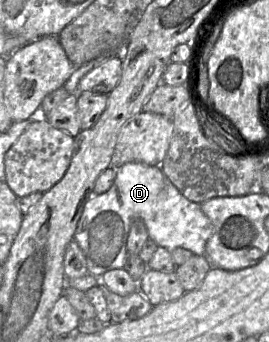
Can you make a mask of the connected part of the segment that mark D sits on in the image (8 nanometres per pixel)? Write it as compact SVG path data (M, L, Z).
M138 162L123 164L116 168L116 176L109 190L93 195L85 204L73 239L86 258L88 273L81 278L68 280L69 287L86 292L98 287L101 276L107 271L124 267L126 242L133 219L141 219L149 239L168 251L183 248L194 255L205 256L206 243L213 233L213 225L201 210L201 204L186 199L164 175L160 166Z

